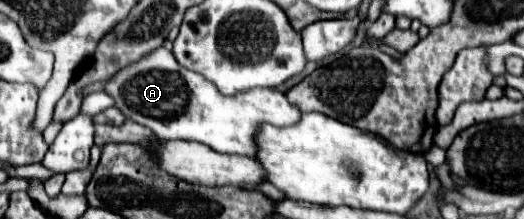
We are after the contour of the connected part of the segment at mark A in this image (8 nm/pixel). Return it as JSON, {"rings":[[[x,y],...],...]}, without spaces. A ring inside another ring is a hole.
{"rings":[[[165,48],[155,50],[141,62],[115,74],[107,84],[107,94],[115,98],[115,106],[127,118],[151,128],[157,138],[195,140],[215,152],[241,154],[249,158],[257,156],[257,134],[263,124],[285,128],[297,124],[303,114],[281,90],[251,90],[237,98],[223,96],[213,82],[177,64],[173,52]]]}

